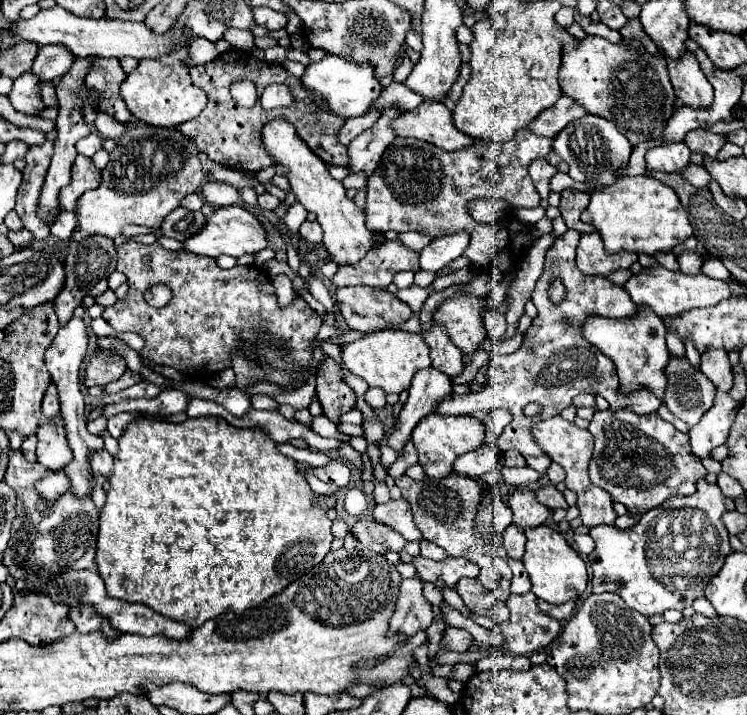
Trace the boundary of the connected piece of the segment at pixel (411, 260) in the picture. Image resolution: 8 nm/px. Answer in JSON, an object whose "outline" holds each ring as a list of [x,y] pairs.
{"outline":[[[383,240],[379,246],[367,252],[367,256],[355,266],[339,266],[333,276],[333,284],[341,286],[373,286],[387,288],[393,276],[401,270],[419,270],[419,254],[405,248],[399,240]]]}

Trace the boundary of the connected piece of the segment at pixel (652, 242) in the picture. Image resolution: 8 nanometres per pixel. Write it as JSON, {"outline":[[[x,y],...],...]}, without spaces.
{"outline":[[[625,176],[609,188],[595,190],[581,220],[595,226],[605,250],[611,254],[627,250],[653,256],[657,252],[669,252],[673,246],[693,236],[689,214],[681,206],[675,190],[651,176]]]}

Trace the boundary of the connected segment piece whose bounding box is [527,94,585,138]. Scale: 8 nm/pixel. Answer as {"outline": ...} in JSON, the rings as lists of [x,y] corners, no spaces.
{"outline":[[[563,94],[561,100],[557,100],[551,108],[541,112],[527,128],[533,134],[553,138],[553,136],[557,136],[557,132],[561,132],[561,128],[565,128],[565,124],[569,124],[581,116],[585,116],[583,108],[577,106],[575,100],[569,100],[569,96]]]}

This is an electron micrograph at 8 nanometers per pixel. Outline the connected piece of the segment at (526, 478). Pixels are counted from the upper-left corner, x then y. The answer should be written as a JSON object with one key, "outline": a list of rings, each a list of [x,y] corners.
{"outline":[[[529,466],[523,468],[503,468],[503,480],[511,486],[529,486],[541,478],[541,472],[535,472]]]}

